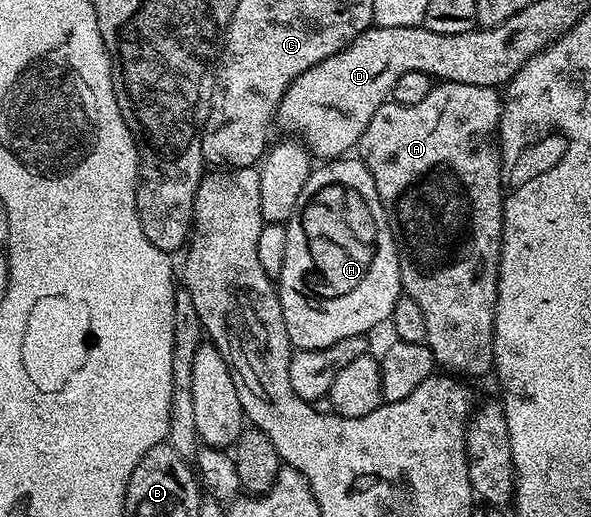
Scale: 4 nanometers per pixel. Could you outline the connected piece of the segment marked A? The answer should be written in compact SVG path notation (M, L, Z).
M439 81L437 84L431 85L428 96L424 96L424 100L420 100L420 104L405 106L393 100L383 102L380 108L376 108L376 116L372 116L372 120L368 120L368 128L364 128L356 147L357 157L368 168L368 172L372 176L372 184L376 184L380 204L390 222L390 231L394 233L405 297L416 300L416 304L424 311L424 324L428 327L425 343L429 346L435 363L443 371L454 376L467 374L470 378L478 378L481 374L489 375L494 364L494 317L496 316L496 296L498 295L498 265L502 251L502 200L504 197L502 155L497 137L498 122L502 118L503 101L503 95L493 86Z

